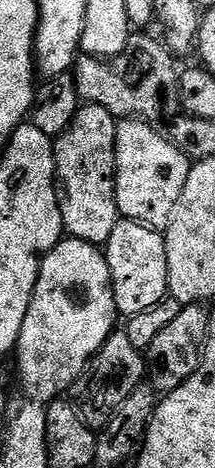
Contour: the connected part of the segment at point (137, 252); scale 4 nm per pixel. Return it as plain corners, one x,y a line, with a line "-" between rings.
118,220
111,239
103,247
109,270
117,312
128,319
143,311
151,311
169,296
167,283
167,247
164,232
141,225
138,221

